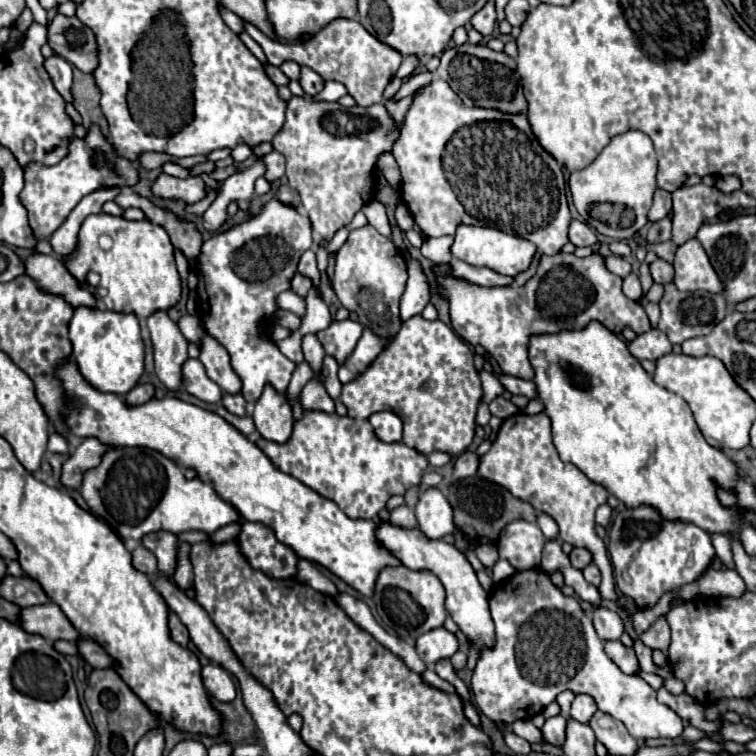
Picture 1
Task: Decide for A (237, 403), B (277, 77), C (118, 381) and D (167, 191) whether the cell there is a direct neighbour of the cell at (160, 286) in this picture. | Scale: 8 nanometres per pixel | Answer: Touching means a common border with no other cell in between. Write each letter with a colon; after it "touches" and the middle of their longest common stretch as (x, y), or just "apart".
A: apart
B: apart
C: touches (120, 311)
D: apart

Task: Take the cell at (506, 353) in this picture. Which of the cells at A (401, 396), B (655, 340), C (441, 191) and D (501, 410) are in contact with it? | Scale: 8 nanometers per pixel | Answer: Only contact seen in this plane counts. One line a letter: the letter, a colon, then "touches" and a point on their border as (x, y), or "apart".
A: touches (460, 337)
B: touches (644, 331)
C: touches (551, 255)
D: apart

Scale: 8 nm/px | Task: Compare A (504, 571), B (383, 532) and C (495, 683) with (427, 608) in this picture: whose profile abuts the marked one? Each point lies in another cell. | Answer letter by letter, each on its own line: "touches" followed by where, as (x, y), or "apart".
A: apart
B: touches (436, 576)
C: apart

